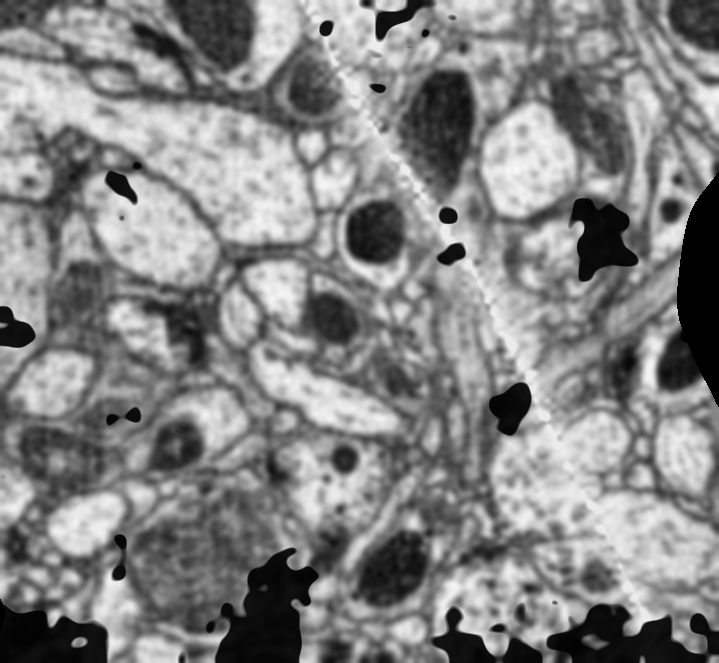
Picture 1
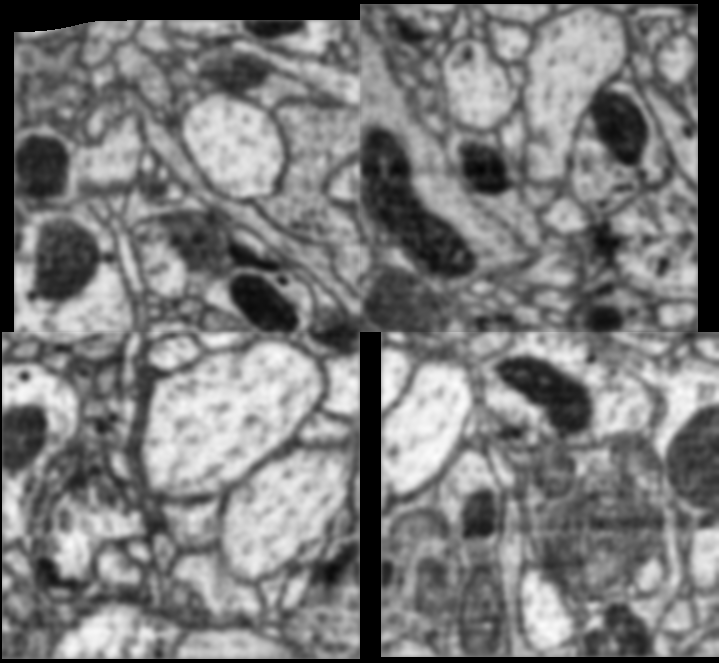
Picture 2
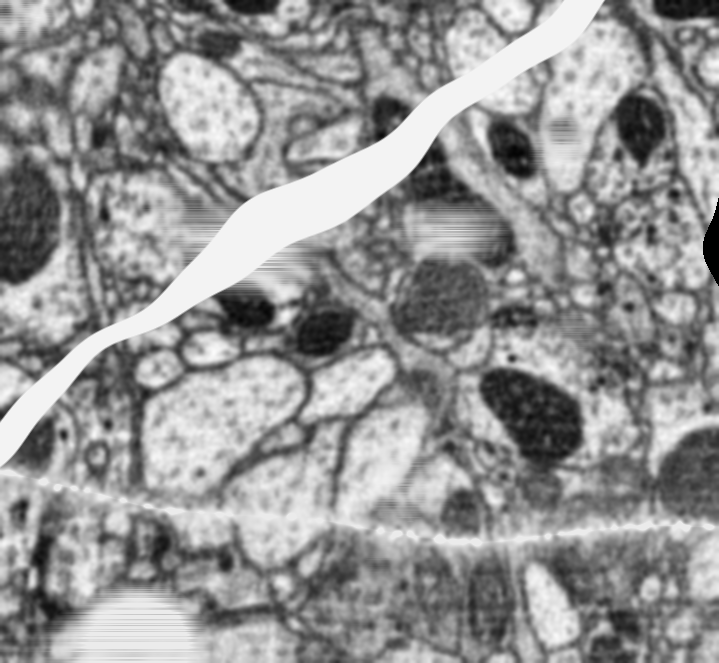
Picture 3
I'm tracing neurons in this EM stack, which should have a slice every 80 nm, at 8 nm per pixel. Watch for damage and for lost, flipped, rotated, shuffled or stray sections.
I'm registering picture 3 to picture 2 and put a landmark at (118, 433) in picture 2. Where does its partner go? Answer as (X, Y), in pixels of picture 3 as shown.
(112, 461)

